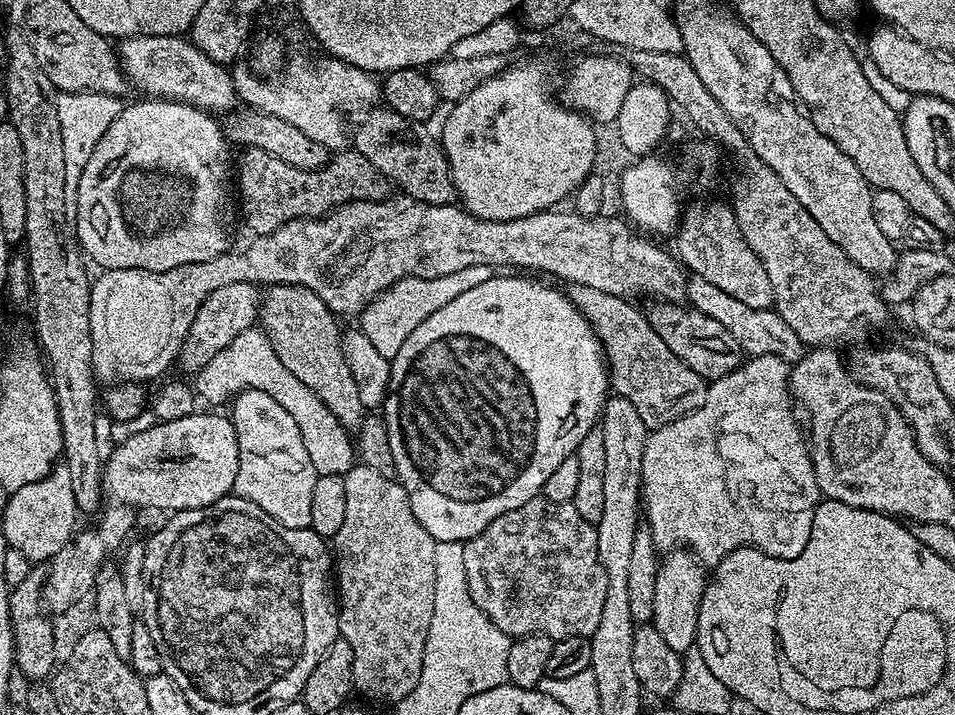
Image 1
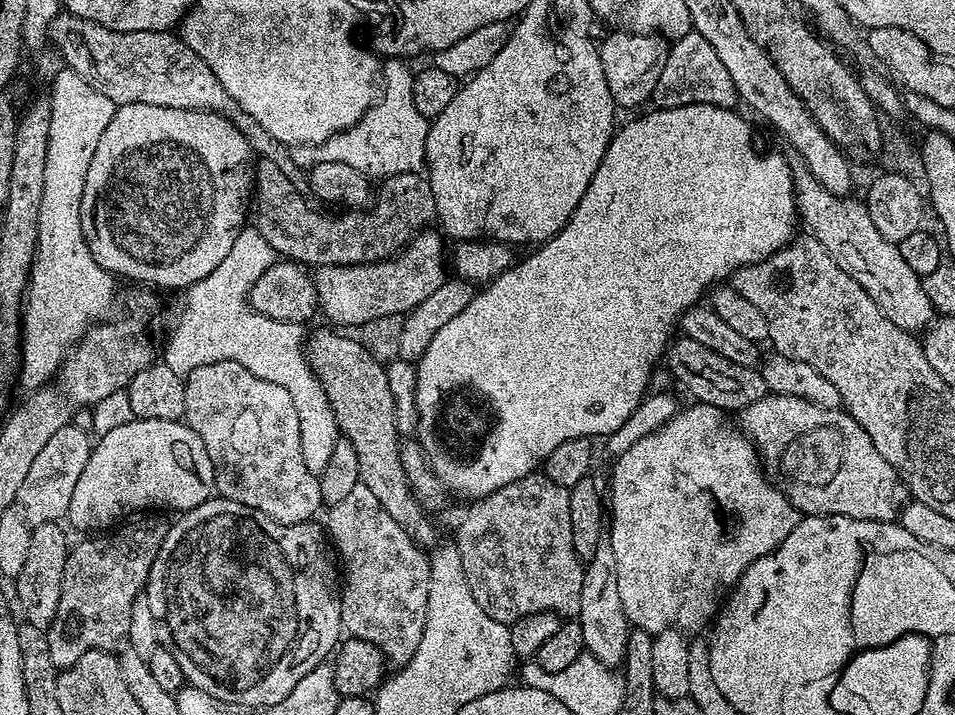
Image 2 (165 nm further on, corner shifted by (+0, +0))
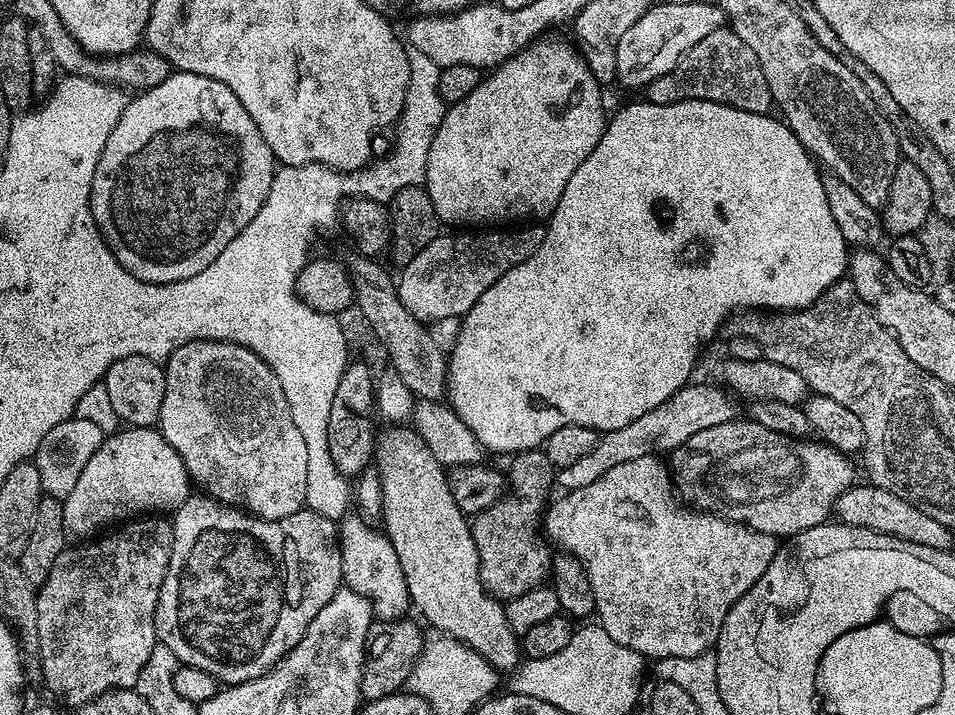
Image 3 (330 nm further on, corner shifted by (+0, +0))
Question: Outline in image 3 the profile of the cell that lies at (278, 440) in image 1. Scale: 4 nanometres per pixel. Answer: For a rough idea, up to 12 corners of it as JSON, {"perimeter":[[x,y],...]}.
{"perimeter":[[221,340],[174,348],[158,430],[213,500],[306,505],[282,382]]}

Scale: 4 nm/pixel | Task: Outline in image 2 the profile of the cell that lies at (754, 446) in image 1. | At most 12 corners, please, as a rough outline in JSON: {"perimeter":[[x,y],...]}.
{"perimeter":[[725,409],[615,457],[632,628],[707,629],[802,514]]}

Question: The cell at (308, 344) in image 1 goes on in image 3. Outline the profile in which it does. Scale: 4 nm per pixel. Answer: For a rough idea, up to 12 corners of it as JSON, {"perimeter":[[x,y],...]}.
{"perimeter":[[415,427],[376,437],[382,531],[411,607],[522,663],[472,526]]}

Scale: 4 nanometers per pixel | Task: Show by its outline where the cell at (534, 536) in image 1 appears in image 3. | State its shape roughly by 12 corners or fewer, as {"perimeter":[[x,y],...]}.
{"perimeter":[[543,450],[513,455],[510,496],[471,526],[483,586],[523,634],[561,615],[540,533]]}

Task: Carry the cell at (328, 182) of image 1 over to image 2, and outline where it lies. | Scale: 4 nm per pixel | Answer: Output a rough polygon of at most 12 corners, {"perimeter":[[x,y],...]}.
{"perimeter":[[255,161],[254,226],[301,266],[375,264],[436,220],[427,175],[327,216]]}

